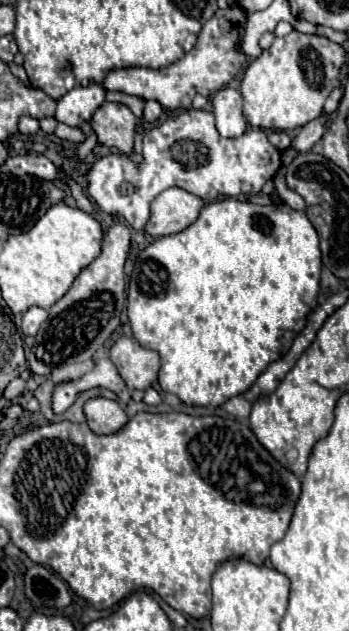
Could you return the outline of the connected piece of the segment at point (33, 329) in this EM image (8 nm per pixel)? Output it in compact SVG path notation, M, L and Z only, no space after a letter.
M30 307L24 315L22 315L22 333L24 335L36 335L40 325L46 321L48 313L40 307Z

